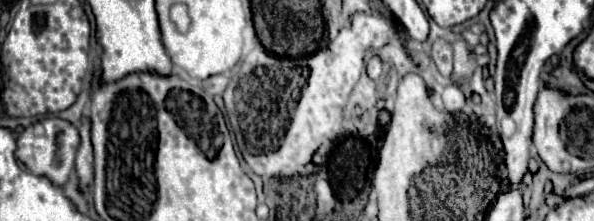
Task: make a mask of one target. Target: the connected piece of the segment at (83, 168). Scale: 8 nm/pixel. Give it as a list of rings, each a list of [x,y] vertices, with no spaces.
[[[83,117],[81,119],[81,127],[79,127],[79,135],[81,135],[81,143],[77,149],[77,163],[75,163],[75,173],[79,177],[79,185],[81,189],[85,189],[87,185],[91,185],[91,177],[93,177],[93,147],[91,147],[91,125],[89,119]]]

